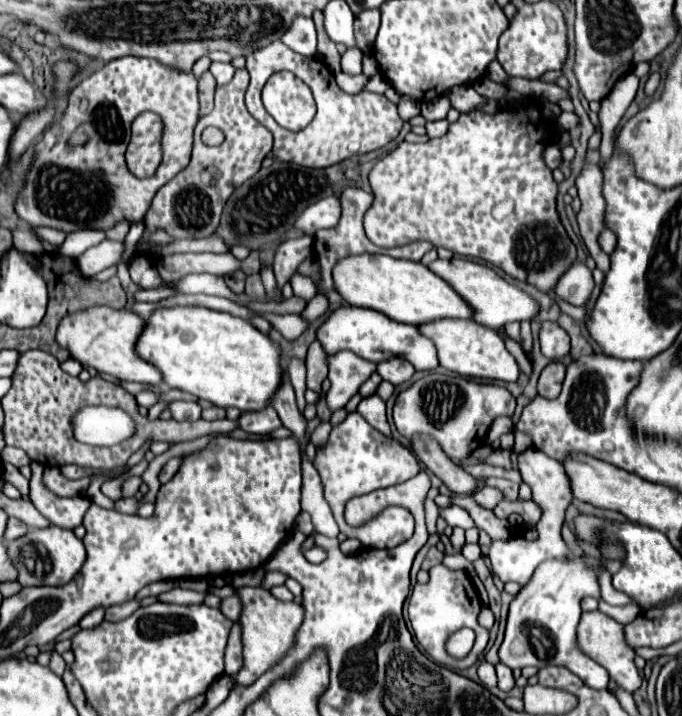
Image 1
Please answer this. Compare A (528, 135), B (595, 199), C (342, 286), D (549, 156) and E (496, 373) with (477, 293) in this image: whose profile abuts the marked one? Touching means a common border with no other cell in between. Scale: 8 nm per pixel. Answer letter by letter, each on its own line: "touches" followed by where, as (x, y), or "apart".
A: touches (463, 257)
B: apart
C: touches (454, 289)
D: apart
E: touches (487, 325)

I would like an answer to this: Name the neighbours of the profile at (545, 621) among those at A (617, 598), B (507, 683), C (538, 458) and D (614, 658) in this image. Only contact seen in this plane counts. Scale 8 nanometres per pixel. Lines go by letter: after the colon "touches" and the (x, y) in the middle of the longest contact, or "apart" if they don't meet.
A: touches (598, 584)
B: touches (506, 665)
C: touches (538, 567)
D: touches (585, 652)

